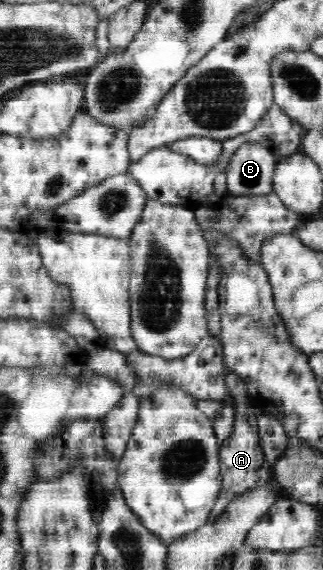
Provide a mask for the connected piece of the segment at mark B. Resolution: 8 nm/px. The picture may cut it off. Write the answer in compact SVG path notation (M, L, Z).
M244 141L226 166L227 193L232 197L267 196L273 193L271 176L277 159L264 143Z

